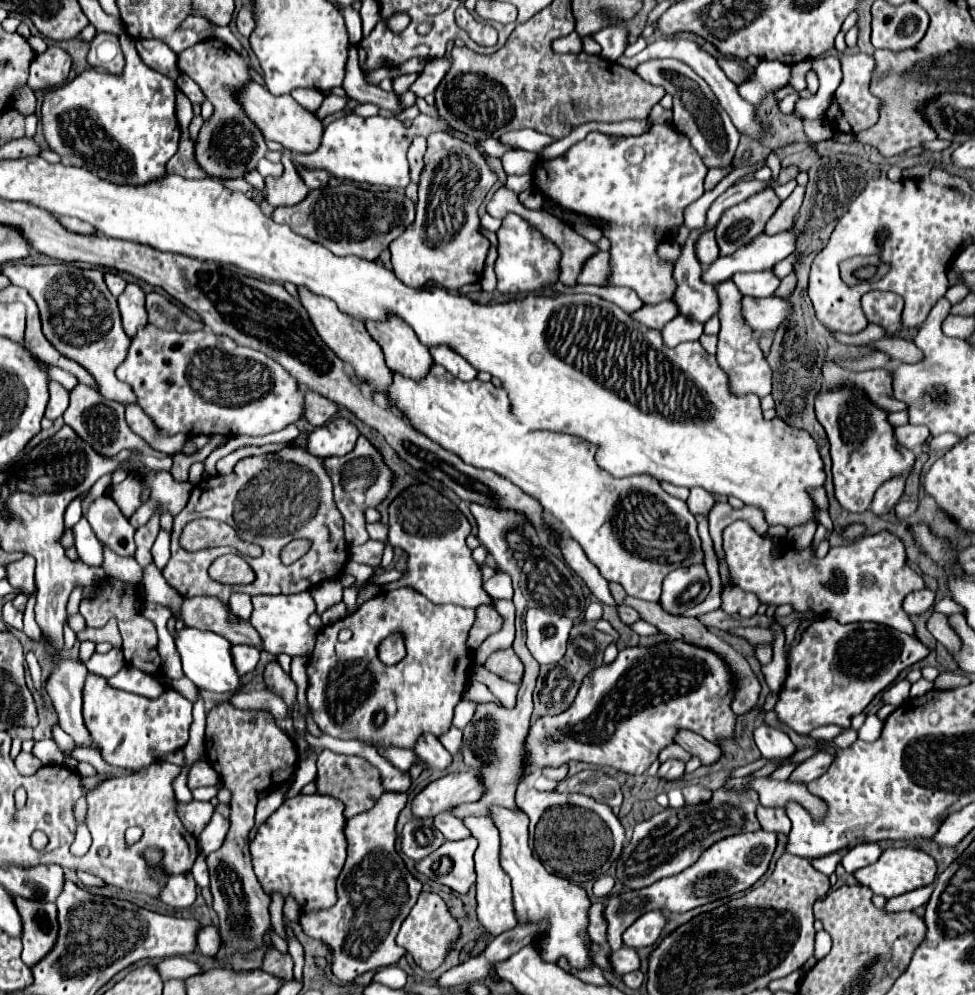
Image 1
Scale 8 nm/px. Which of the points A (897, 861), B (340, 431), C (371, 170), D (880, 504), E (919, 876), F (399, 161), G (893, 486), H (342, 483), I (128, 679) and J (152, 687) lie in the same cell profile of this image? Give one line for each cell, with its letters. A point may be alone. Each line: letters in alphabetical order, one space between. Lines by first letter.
A E
B
C F
D G
H
I J

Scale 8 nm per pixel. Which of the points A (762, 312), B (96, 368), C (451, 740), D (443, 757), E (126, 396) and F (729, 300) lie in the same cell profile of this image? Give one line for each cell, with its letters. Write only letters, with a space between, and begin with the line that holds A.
A
B E
C
D
F

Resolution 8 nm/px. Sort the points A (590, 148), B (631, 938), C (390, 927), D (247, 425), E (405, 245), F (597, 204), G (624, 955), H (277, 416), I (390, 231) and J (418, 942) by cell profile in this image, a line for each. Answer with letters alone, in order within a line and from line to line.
A F
B
C
D H
E
G
I
J

